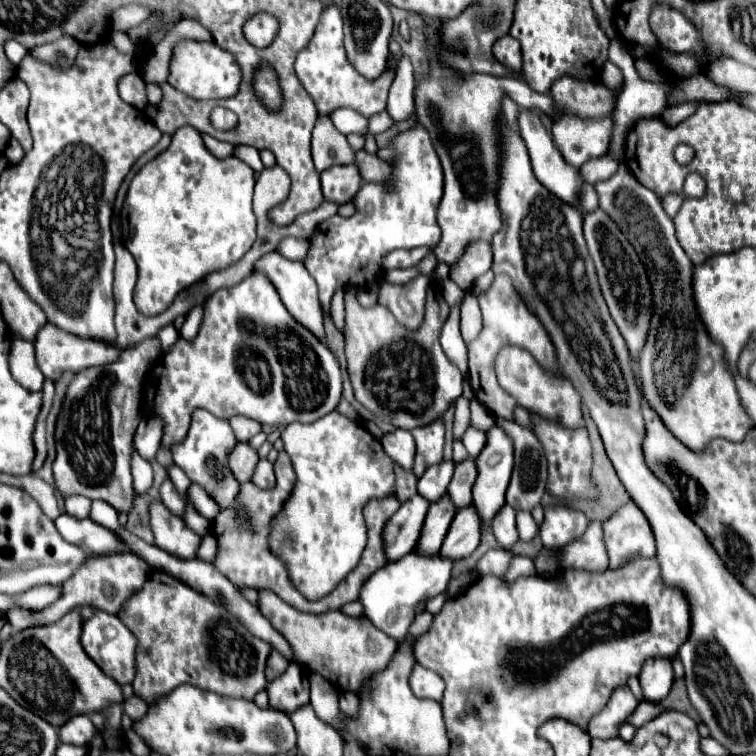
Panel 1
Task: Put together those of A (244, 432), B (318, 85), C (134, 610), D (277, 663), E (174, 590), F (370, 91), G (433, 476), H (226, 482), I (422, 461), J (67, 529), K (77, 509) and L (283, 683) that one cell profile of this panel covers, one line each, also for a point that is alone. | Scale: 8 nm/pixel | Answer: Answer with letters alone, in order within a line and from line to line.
A
B F
C E
D
G
H
I
J
K
L

